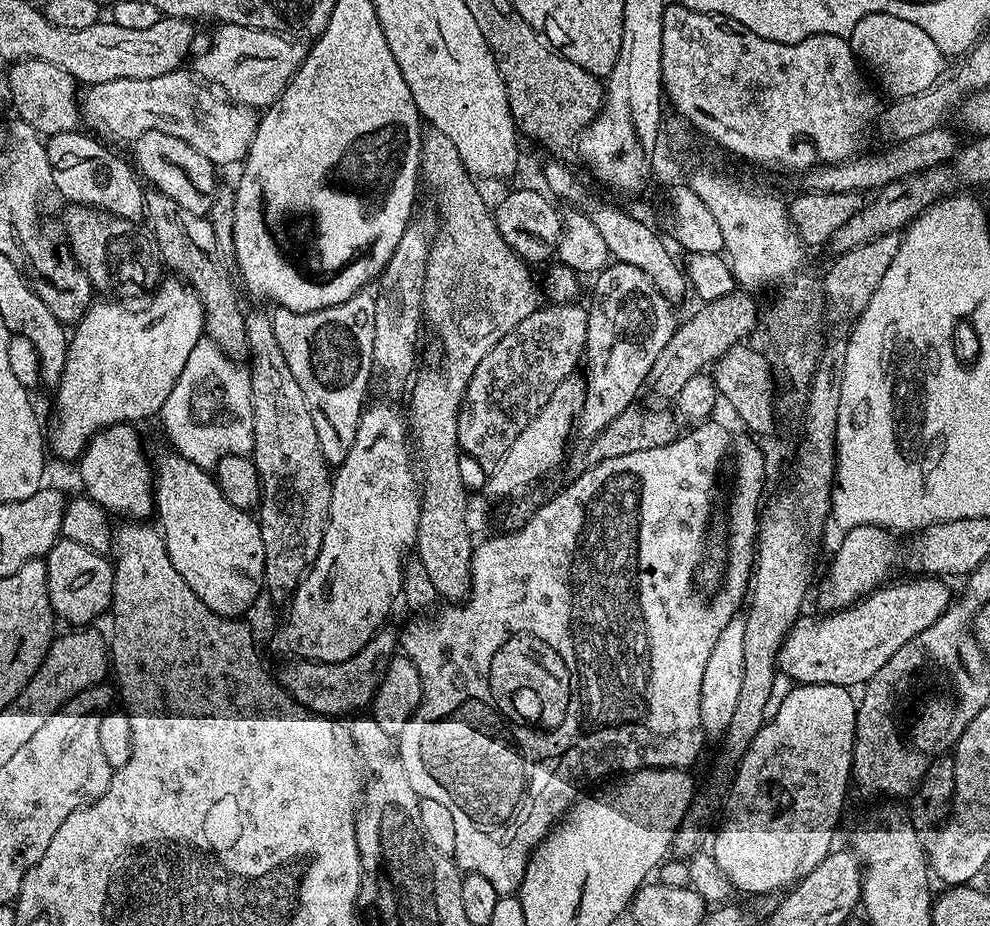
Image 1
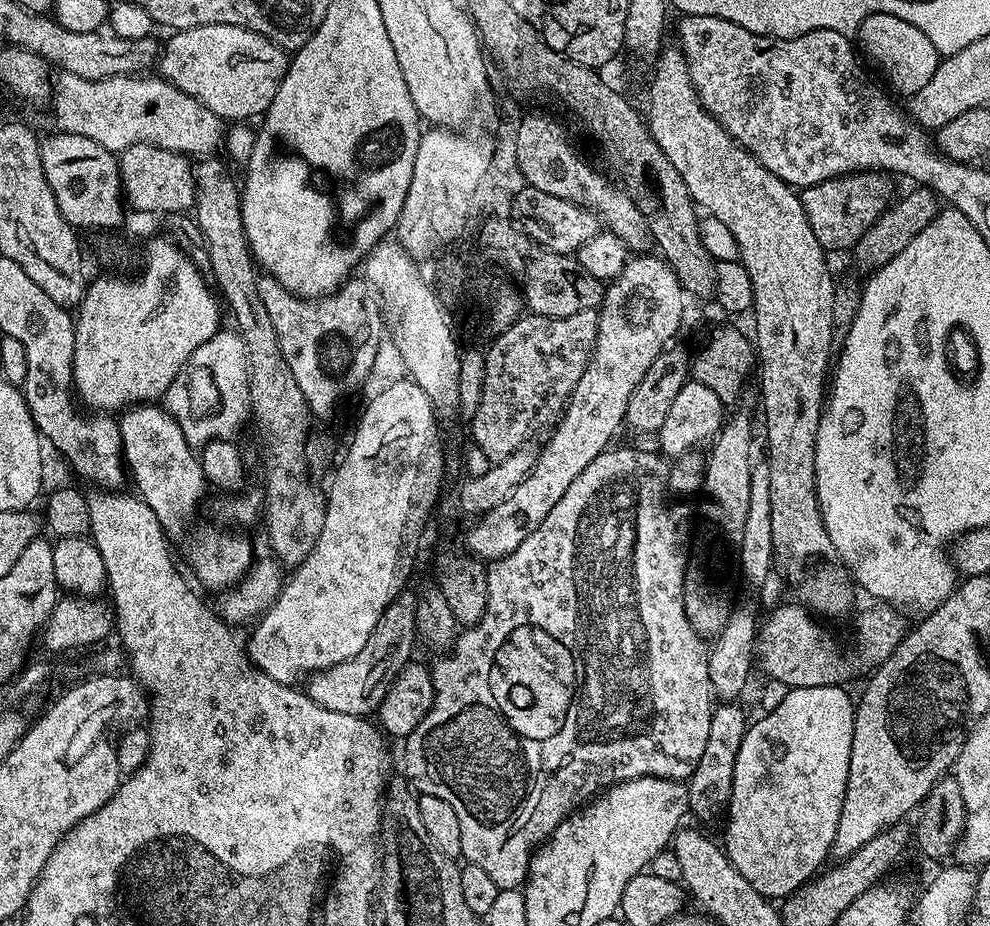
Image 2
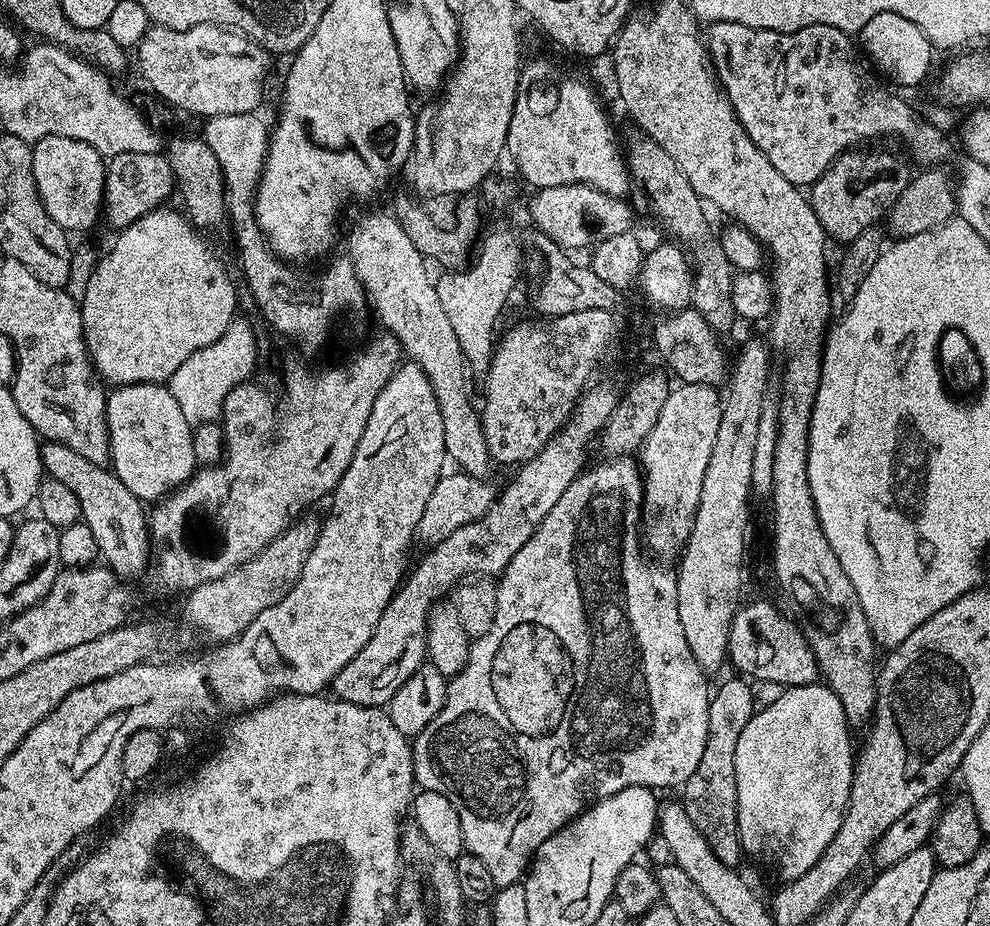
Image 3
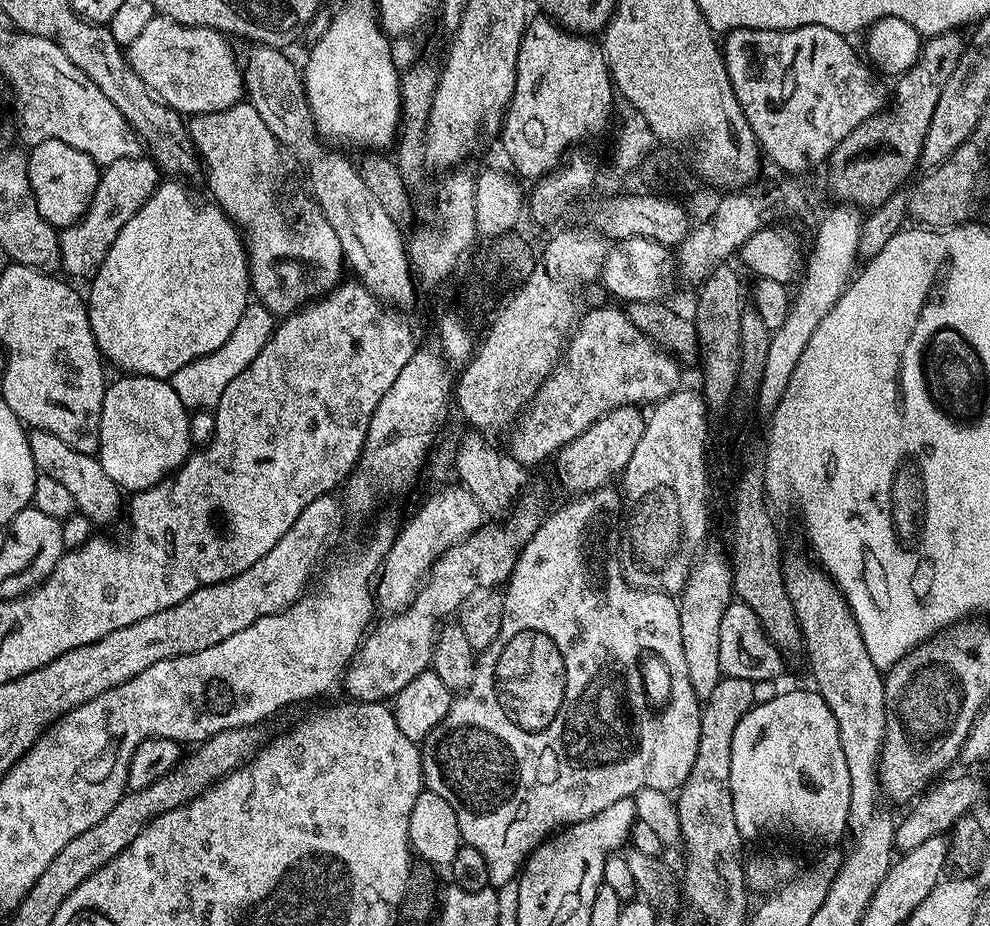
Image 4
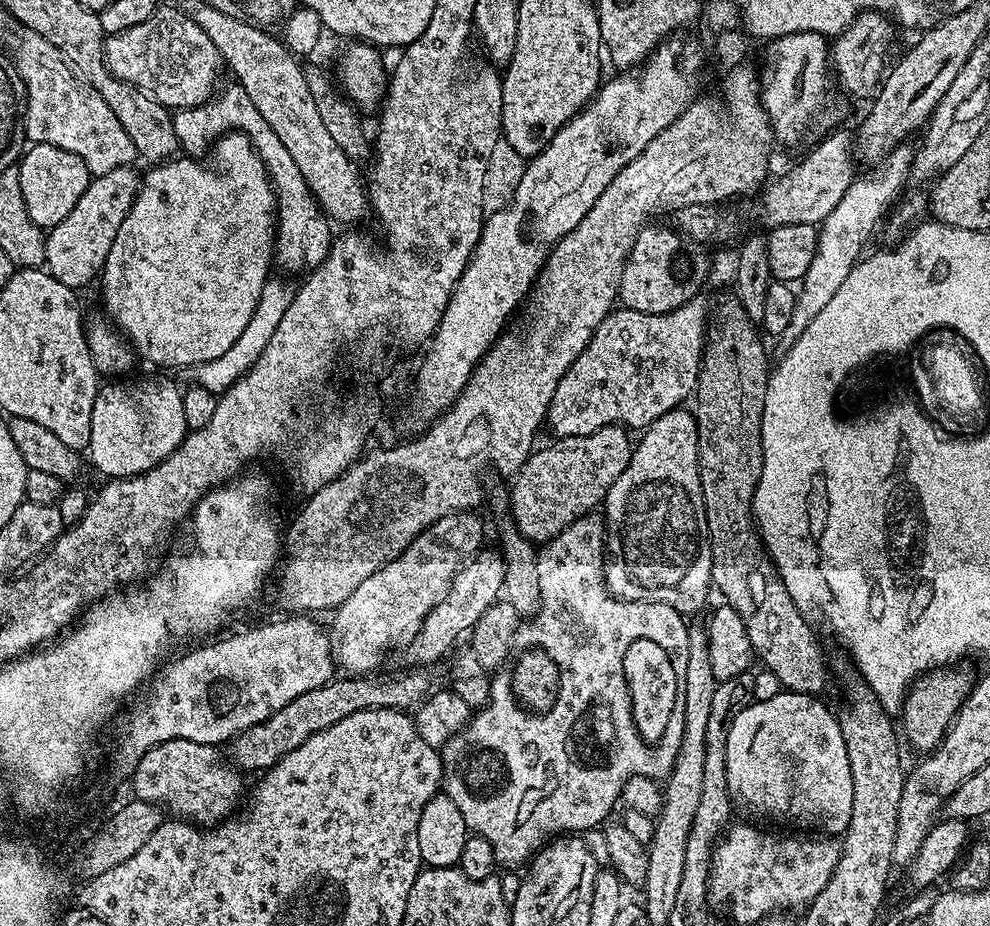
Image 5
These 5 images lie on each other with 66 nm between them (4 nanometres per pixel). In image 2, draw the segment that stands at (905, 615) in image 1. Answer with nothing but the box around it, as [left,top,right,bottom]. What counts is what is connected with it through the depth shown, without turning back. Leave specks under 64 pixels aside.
[754,602,906,690]

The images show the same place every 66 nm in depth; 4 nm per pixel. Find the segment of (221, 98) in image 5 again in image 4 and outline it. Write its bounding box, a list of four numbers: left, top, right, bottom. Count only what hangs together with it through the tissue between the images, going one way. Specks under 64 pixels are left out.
[187,102,346,318]

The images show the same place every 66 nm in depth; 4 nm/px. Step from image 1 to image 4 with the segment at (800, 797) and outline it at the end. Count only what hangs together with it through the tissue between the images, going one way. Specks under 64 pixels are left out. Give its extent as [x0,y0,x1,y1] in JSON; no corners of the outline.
[730,690,850,846]

